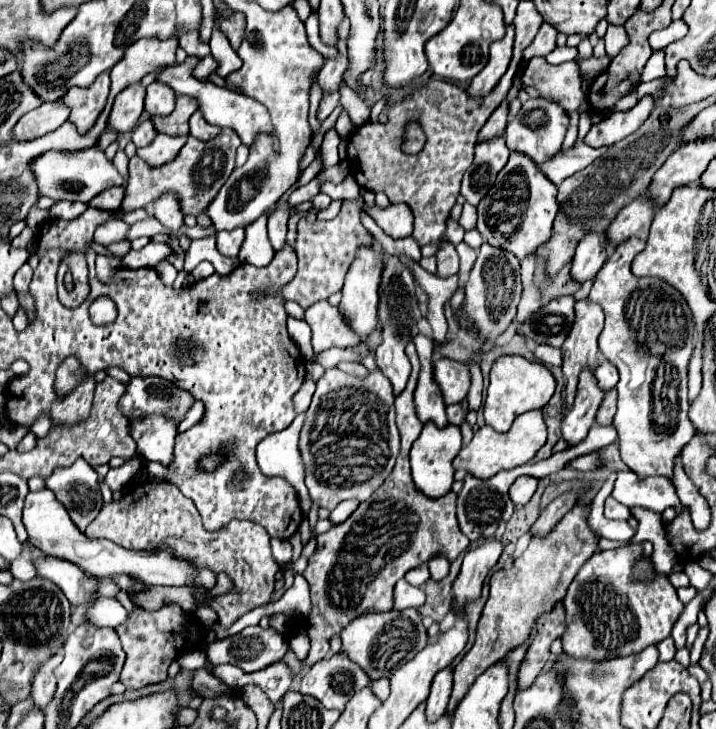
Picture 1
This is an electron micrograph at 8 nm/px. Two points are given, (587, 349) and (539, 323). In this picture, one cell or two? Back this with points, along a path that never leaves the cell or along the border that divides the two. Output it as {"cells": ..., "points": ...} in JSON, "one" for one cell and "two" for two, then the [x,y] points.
{"cells":"two","points":[[560,348],[563,346],[573,326],[576,301]]}

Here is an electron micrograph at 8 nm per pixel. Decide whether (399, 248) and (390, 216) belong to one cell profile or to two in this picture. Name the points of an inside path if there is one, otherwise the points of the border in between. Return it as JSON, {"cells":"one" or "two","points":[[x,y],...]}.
{"cells":"two","points":[[364,212],[373,217],[375,223],[389,237],[395,240],[412,235]]}

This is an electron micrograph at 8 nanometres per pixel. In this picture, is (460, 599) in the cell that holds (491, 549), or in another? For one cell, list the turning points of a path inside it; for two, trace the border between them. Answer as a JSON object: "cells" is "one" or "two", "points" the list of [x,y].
{"cells":"one","points":[[467,590]]}

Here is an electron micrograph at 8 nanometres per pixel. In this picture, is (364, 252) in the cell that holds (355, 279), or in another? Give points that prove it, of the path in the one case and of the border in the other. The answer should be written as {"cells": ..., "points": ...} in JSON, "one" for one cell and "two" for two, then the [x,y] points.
{"cells":"one","points":[[359,266]]}

